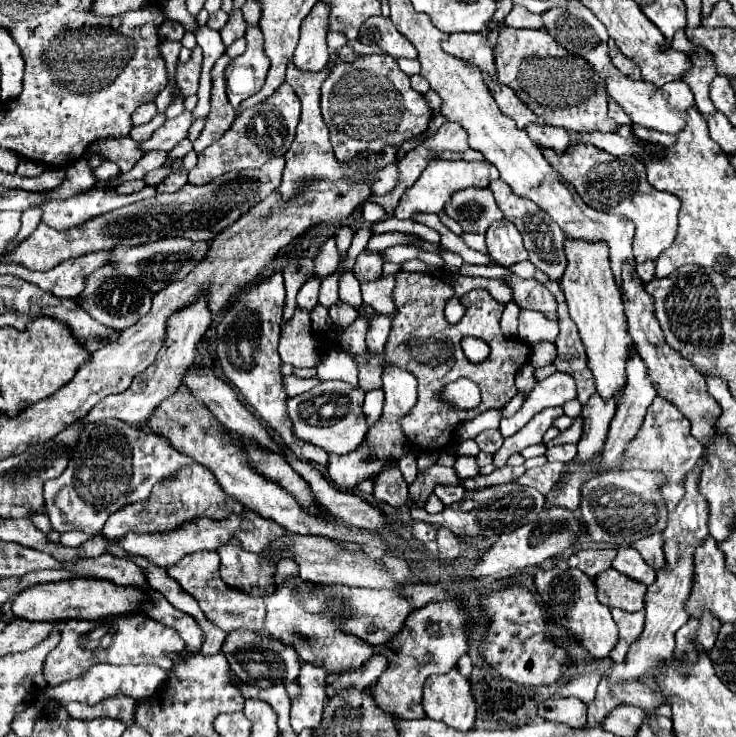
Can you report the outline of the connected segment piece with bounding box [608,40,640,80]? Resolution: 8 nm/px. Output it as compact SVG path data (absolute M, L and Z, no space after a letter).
M608 40L608 46L610 46L610 58L612 58L614 66L616 66L622 74L626 74L628 78L640 80L640 68L638 68L630 58L626 58L626 56L620 54L620 50L618 50L618 46L614 44L614 40Z

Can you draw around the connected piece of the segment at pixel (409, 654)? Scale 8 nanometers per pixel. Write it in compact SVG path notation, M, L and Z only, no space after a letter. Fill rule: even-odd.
M444 598L414 610L406 618L398 634L394 634L384 644L372 646L374 654L382 654L388 658L388 668L380 674L380 678L372 686L372 698L376 706L400 720L424 718L426 716L426 712L422 710L424 682L432 674L450 672L456 660L464 652L468 652L470 642L466 640L464 626L466 626L466 616L462 612L462 606L454 602L454 598ZM426 654L434 654L434 662L426 662Z

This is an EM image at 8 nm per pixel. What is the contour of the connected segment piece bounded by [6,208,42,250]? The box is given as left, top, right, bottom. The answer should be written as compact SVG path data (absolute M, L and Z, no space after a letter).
M30 208L30 210L26 210L26 212L22 214L22 228L20 228L18 236L10 242L10 246L8 246L6 250L12 250L12 248L16 246L16 242L26 240L26 236L28 236L30 232L34 232L36 226L40 224L40 216L42 216L42 210L40 210L40 208Z

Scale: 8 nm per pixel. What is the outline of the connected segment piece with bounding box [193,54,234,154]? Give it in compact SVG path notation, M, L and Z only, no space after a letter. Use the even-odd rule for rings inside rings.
M224 54L216 60L212 68L212 98L210 98L210 114L204 120L204 130L193 142L193 148L200 154L204 148L220 140L220 136L230 130L234 122L234 108L230 102L226 102L224 92L224 68L230 64L230 58ZM202 140L202 142L200 142Z

